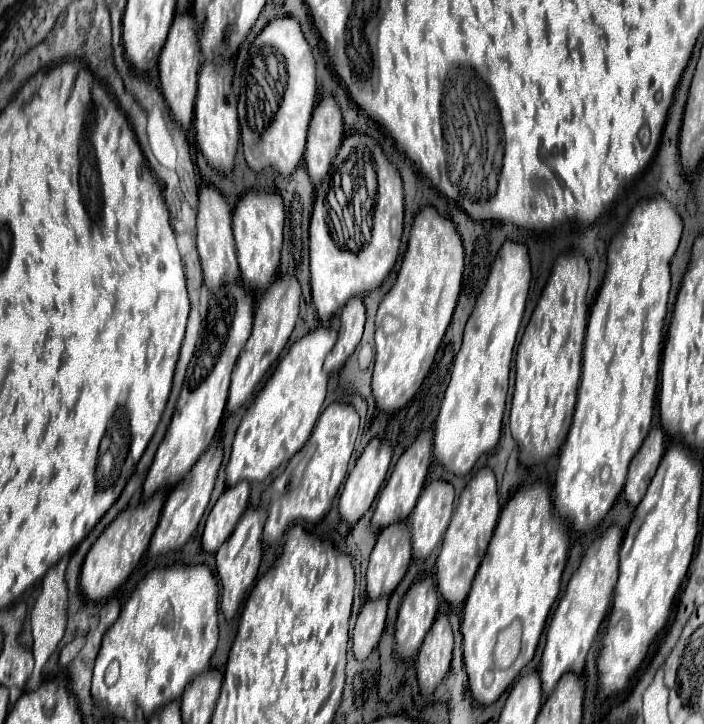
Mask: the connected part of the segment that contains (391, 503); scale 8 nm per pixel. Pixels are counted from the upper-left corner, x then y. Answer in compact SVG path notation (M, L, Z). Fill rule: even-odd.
M427 429L427 431L421 431L417 435L417 439L413 441L413 445L399 457L387 485L383 487L379 499L377 499L377 507L375 507L375 513L373 513L373 519L371 519L371 527L373 531L381 531L383 527L391 525L391 523L397 523L397 521L403 521L409 517L409 513L413 511L415 503L417 503L417 497L425 485L425 479L427 479L427 471L429 471L429 465L431 465L431 457L433 457L433 447L431 447L431 439L433 439L433 431Z

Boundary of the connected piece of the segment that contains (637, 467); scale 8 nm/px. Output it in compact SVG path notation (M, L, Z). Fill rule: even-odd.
M661 425L651 427L647 439L643 441L641 449L633 457L627 473L627 483L625 483L625 499L629 501L631 507L639 505L639 499L643 497L643 491L647 489L647 483L657 471L657 465L665 453L665 431Z

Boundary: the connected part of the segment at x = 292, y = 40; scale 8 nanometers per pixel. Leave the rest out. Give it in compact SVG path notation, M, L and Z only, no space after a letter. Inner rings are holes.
M281 17L271 21L255 39L257 47L273 47L277 53L285 57L287 65L287 85L283 93L283 101L273 115L269 127L261 133L255 135L253 139L245 137L243 141L243 151L247 165L253 171L261 171L263 167L273 167L279 175L287 177L291 171L297 167L297 163L303 157L305 151L305 137L307 137L307 125L311 119L311 111L315 109L317 103L317 81L315 81L315 59L311 55L311 47L299 27L299 21L293 17Z

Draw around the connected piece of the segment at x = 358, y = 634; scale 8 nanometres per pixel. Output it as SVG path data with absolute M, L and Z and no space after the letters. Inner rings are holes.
M387 595L379 599L369 599L363 603L361 613L355 623L353 631L353 653L357 661L367 659L367 655L375 649L379 643L379 637L385 627L385 617L387 617Z

